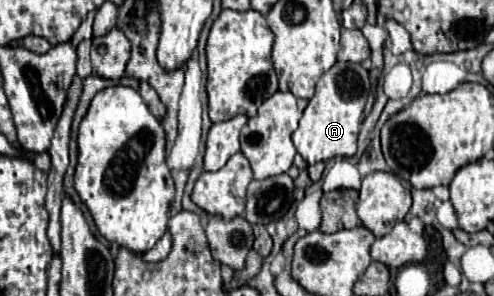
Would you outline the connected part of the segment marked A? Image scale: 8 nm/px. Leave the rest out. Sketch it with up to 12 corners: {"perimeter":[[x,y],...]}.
{"perimeter":[[336,62],[292,142],[312,166],[354,156],[368,72]]}

